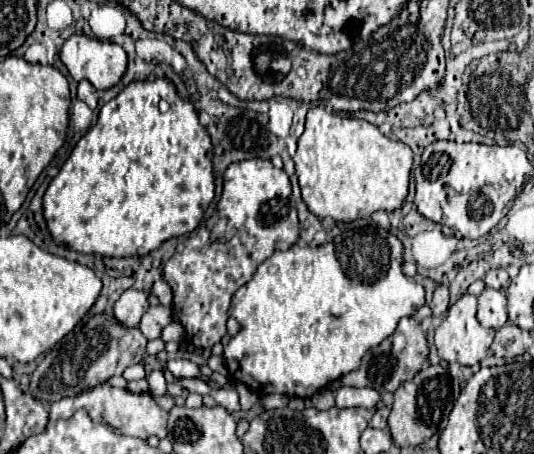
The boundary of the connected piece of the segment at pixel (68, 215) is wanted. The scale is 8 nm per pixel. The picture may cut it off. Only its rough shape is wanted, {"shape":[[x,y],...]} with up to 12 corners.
{"shape":[[171,80],[99,110],[43,194],[57,244],[145,256],[199,226],[211,138]]}

